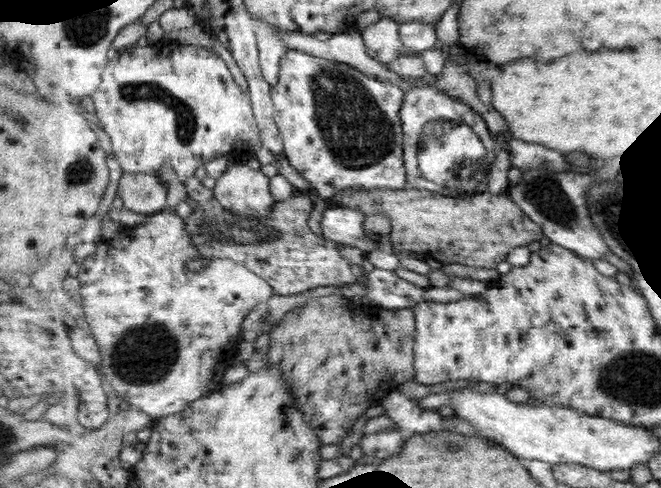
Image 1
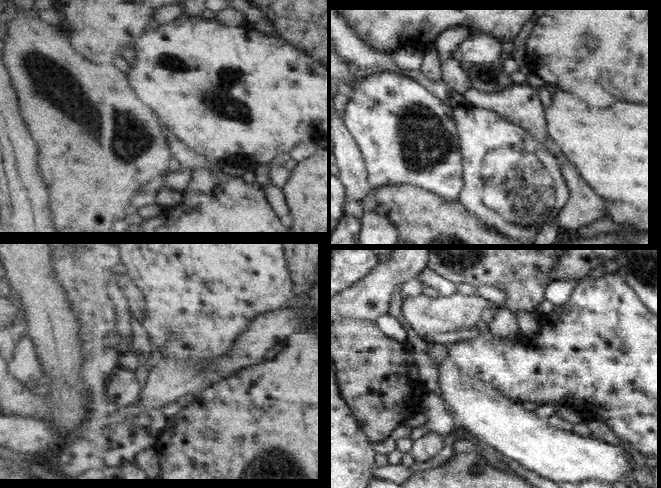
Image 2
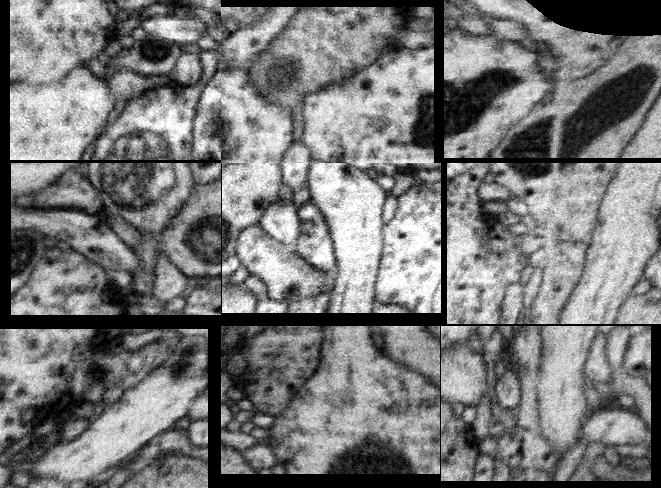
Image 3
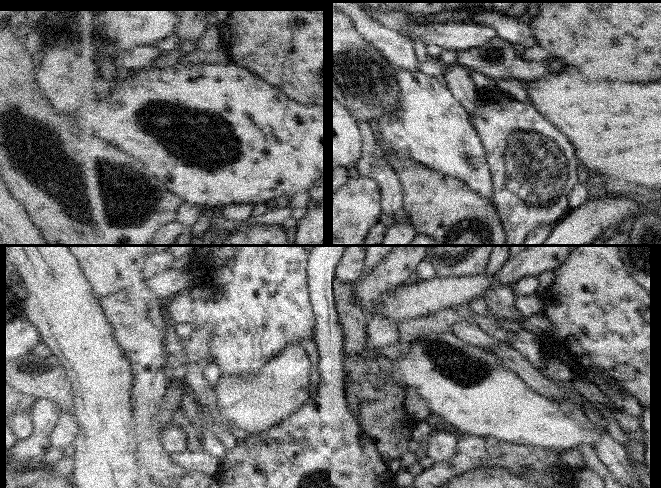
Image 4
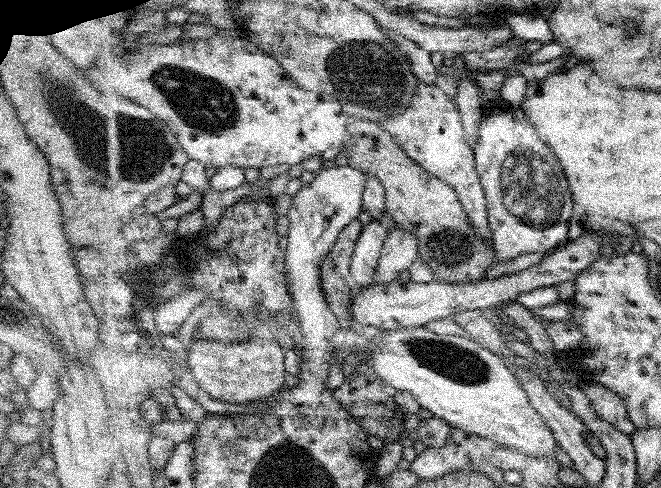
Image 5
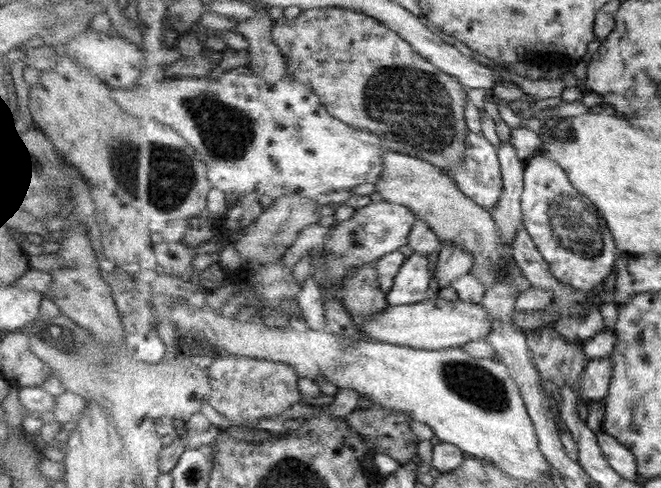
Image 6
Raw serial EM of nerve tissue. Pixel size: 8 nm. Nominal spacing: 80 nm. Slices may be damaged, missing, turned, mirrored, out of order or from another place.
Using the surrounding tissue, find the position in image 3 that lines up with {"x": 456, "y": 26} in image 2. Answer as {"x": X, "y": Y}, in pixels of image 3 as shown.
{"x": 187, "y": 5}

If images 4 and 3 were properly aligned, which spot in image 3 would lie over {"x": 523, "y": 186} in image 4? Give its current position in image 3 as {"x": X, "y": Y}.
{"x": 152, "y": 189}

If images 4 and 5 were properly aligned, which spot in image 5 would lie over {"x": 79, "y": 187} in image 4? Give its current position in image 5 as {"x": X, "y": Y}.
{"x": 101, "y": 135}

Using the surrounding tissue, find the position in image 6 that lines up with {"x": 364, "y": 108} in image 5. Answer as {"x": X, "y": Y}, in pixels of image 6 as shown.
{"x": 409, "y": 141}

